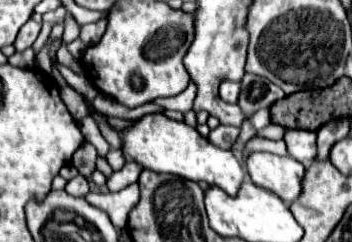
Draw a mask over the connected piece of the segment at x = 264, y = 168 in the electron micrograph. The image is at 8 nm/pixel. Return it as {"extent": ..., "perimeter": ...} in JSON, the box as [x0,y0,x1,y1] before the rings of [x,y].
{"extent":[246,153,304,203],"perimeter":[[[250,153],[246,159],[246,171],[254,185],[272,191],[284,203],[292,203],[300,195],[304,165],[290,155],[280,157],[274,153]]]}

